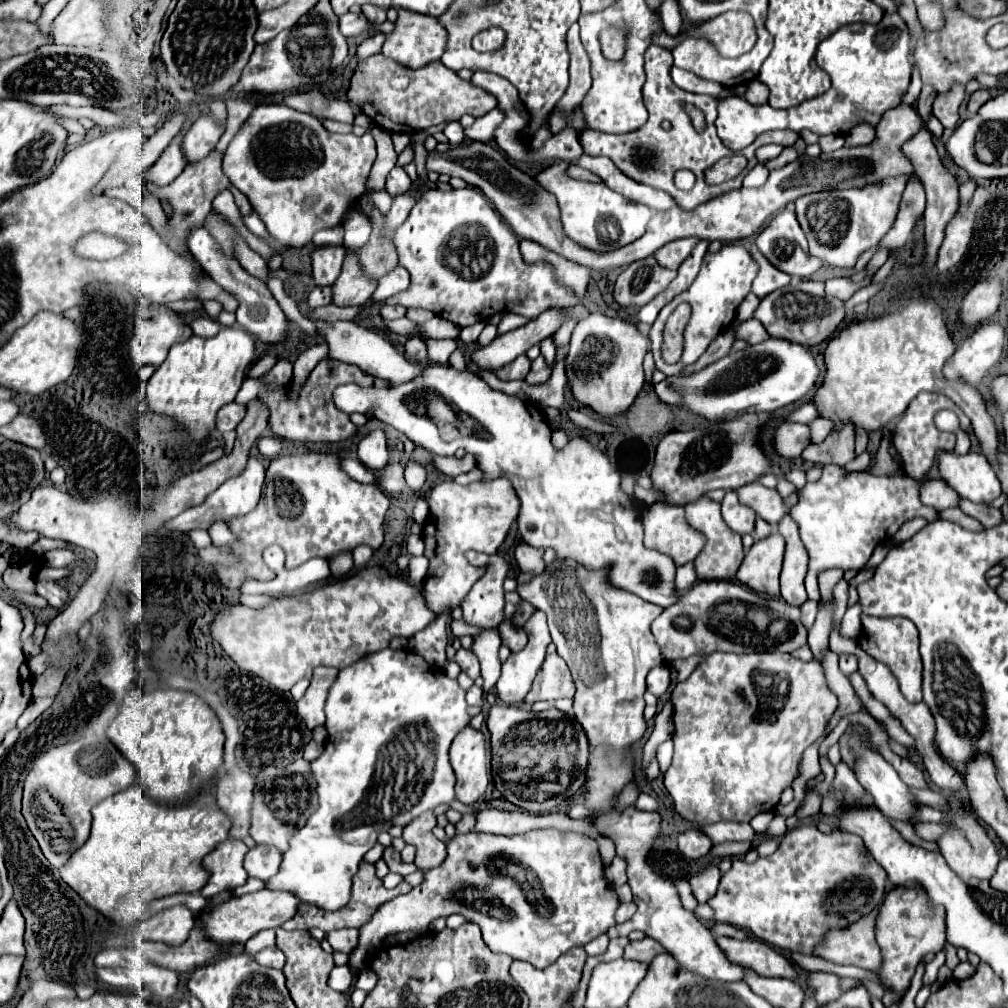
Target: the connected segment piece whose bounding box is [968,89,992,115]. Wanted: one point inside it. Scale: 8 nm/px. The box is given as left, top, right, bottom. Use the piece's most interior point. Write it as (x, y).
(978, 99)

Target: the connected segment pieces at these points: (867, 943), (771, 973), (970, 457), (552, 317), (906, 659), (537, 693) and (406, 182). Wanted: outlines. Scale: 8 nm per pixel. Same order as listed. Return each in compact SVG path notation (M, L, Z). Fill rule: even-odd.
M872 911L868 917L860 917L860 921L854 921L848 929L832 929L828 941L824 941L824 949L816 949L812 955L836 965L856 965L876 971L882 965L880 947L874 939L876 913L878 911Z
M716 937L716 941L720 949L728 953L730 961L748 967L762 977L786 977L786 979L796 977L792 963L762 941L756 939L738 941L732 937Z
M940 453L938 471L940 477L968 501L988 503L1002 495L994 467L982 453Z
M548 309L540 313L534 321L530 321L524 327L518 327L510 333L498 335L490 345L478 347L470 361L482 369L482 371L496 371L510 361L514 361L518 355L524 355L532 345L538 345L542 339L550 337L558 331L558 327L564 323L564 315L560 315L558 309Z
M860 615L862 619L862 631L858 635L858 645L876 661L890 667L890 671L896 675L902 695L910 703L922 701L922 661L918 653L918 629L912 621L902 617L888 617L888 619L876 619L868 615Z
M548 655L542 669L538 671L530 693L524 697L524 703L534 701L556 701L562 697L572 699L576 693L568 665L558 655Z
M392 169L386 177L386 191L390 195L400 195L400 193L406 193L410 189L410 177L406 175L404 169Z

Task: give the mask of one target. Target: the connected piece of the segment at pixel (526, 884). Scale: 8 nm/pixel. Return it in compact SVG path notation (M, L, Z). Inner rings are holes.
M540 829L510 837L492 833L456 833L452 841L448 841L448 855L444 863L436 869L426 871L424 877L426 879L422 885L380 905L378 913L372 915L372 921L360 927L358 945L350 953L350 967L358 971L368 967L370 955L380 949L380 941L384 941L384 937L402 931L424 933L436 917L448 917L452 913L460 913L466 917L466 921L480 925L484 943L494 953L506 953L514 959L528 961L538 969L552 965L572 947L586 945L594 937L606 933L610 927L616 925L614 913L618 909L618 895L606 881L598 843L582 833L566 833L558 829Z

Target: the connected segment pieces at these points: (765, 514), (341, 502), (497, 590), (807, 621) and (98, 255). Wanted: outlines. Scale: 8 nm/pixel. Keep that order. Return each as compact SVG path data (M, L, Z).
M760 483L744 485L744 487L736 489L736 495L740 497L742 505L748 505L758 517L768 521L770 525L776 525L788 513L788 509L784 507L778 491L768 489Z
M280 455L272 459L266 471L266 483L258 507L230 523L230 529L240 537L238 543L230 545L240 557L240 565L232 569L218 567L218 577L222 585L230 589L238 589L246 575L260 581L274 579L274 571L270 571L262 559L262 551L268 545L280 545L284 549L286 569L294 569L312 557L328 559L360 543L378 549L384 541L382 523L388 505L388 495L380 487L364 487L350 479L336 455Z
M468 551L468 561L478 567L486 567L486 575L470 589L470 593L460 603L462 619L468 625L482 629L496 629L504 621L504 589L502 583L508 575L508 563L500 557L488 557L486 553Z
M806 601L804 603L804 607L800 607L800 621L804 621L804 625L806 625L806 629L810 629L812 627L812 623L814 623L814 619L816 619L816 603L814 601Z
M92 233L92 235L86 235L78 241L76 253L80 257L104 261L104 259L114 259L118 255L128 253L129 247L127 241L120 241L116 237L106 237L106 235L100 235L100 233Z

